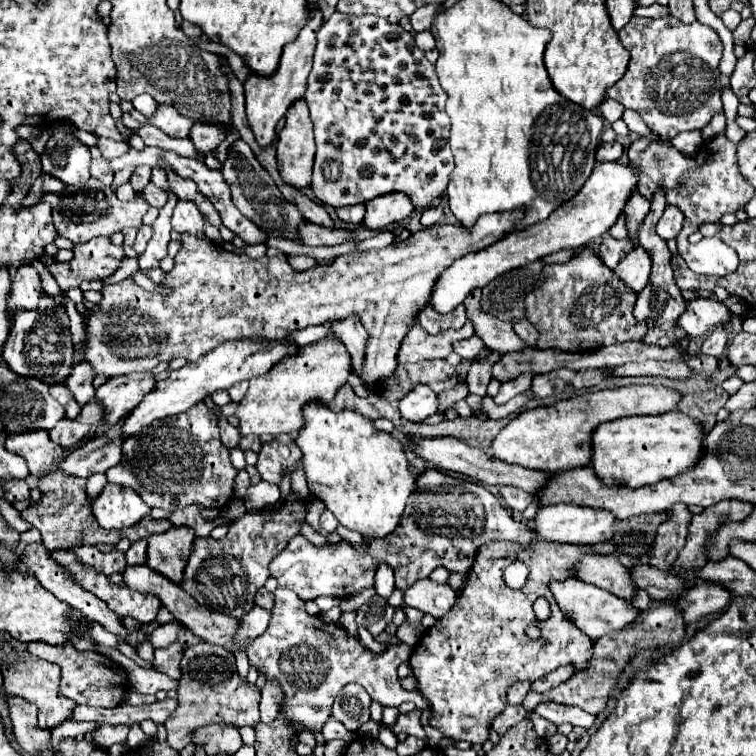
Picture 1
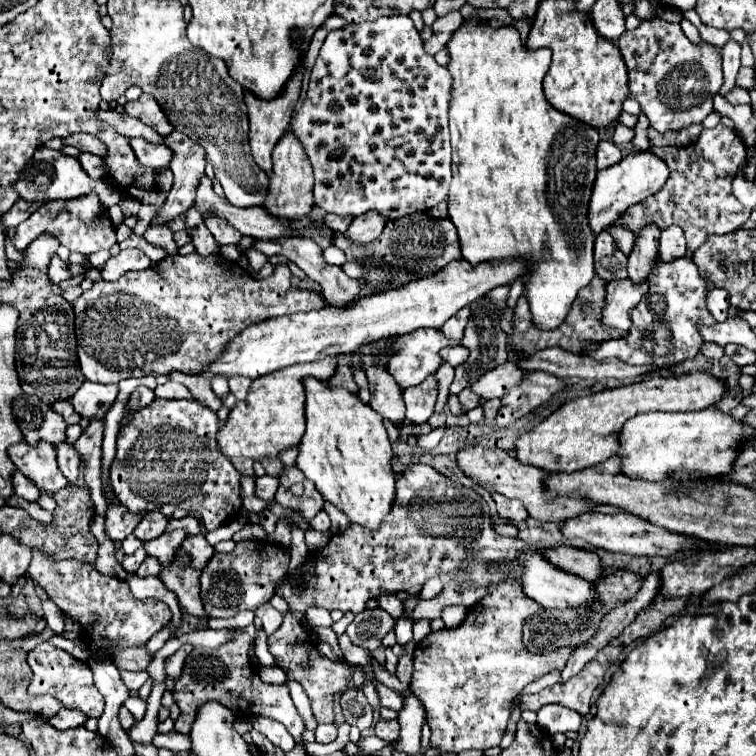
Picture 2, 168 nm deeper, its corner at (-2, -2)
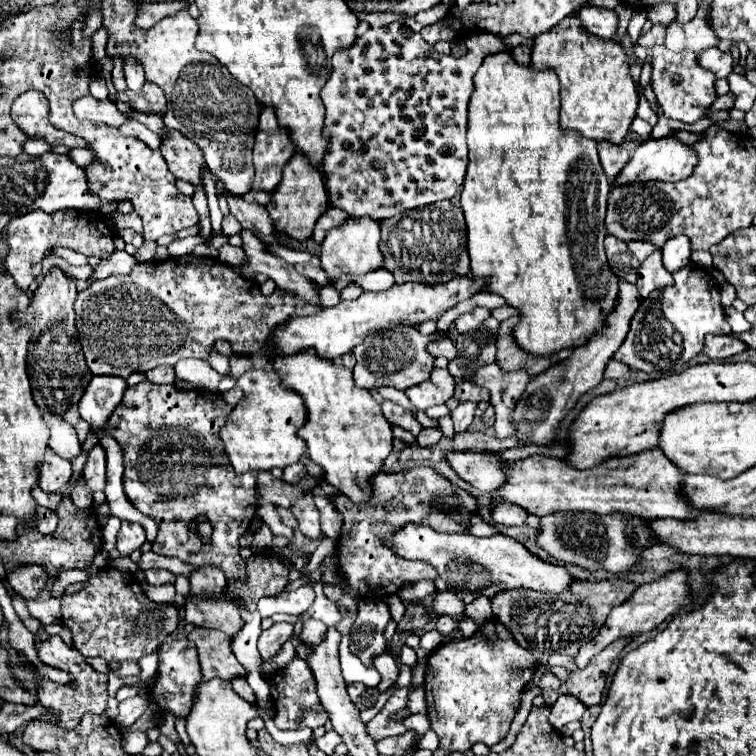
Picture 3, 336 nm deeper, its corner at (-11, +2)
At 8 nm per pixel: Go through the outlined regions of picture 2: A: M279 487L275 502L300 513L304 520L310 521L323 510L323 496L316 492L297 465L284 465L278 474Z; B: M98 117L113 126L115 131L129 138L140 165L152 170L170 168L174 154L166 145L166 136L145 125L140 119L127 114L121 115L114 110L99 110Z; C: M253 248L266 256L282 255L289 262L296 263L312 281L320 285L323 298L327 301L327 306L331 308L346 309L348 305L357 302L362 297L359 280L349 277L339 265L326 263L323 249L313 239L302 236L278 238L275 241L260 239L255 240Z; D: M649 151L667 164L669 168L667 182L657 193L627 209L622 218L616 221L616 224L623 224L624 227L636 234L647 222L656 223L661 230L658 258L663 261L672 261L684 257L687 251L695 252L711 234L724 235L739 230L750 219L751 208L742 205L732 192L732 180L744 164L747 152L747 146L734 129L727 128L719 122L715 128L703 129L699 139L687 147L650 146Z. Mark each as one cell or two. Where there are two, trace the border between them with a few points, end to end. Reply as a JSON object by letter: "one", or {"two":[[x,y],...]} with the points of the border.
{"A":"one","B":{"two":[[129,139],[131,137],[139,137],[148,143],[165,145]]},"C":"one","D":{"two":[[661,230],[671,224],[677,225],[684,233],[687,250]]}}

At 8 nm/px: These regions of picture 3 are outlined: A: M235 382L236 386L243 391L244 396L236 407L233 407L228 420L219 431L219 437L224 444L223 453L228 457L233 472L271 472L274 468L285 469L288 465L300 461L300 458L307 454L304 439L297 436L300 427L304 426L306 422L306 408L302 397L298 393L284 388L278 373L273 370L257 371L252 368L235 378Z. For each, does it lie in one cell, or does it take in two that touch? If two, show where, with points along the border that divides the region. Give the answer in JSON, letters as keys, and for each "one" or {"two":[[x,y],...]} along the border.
{"A":"one"}

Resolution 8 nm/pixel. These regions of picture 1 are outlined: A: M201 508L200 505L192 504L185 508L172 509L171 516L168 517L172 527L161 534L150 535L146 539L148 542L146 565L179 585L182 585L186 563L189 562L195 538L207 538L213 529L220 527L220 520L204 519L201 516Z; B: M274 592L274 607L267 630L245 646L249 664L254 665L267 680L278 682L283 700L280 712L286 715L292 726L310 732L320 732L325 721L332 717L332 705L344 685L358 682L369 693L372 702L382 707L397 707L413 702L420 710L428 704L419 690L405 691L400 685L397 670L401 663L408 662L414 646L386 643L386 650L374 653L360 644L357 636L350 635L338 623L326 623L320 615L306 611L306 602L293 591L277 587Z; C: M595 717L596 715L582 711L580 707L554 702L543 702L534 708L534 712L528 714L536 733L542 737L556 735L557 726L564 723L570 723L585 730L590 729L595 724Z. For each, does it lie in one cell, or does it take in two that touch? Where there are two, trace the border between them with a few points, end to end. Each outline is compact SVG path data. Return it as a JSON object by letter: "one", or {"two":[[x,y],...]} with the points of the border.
{"A":{"two":[[172,526],[186,526],[196,536]]},"B":"one","C":{"two":[[534,712],[540,714],[556,726]]}}

